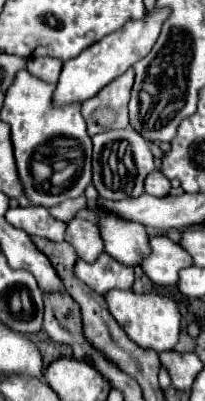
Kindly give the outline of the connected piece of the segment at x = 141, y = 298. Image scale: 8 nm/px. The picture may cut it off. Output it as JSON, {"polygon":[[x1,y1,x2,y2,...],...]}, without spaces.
{"polygon":[[107,291,103,295,109,313,115,317,115,321,123,327,127,337,143,347,143,349,153,349,157,353,161,351,171,351,179,339,181,331,181,315,177,311,177,303,169,297,161,295,137,295,133,291]]}

